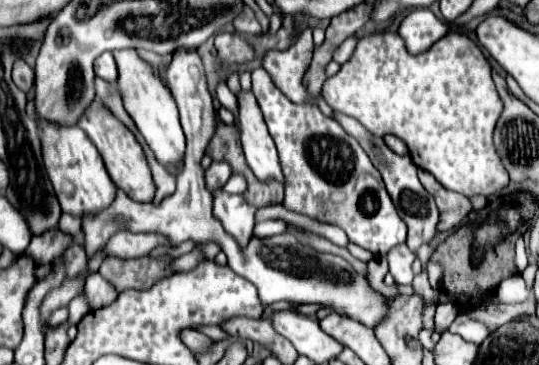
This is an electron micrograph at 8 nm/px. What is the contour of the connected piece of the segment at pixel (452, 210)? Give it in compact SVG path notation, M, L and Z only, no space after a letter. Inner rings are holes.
M419 169L419 179L423 183L423 187L435 197L437 207L441 211L441 221L439 221L439 231L449 231L453 227L457 227L471 211L471 201L465 195L459 195L455 191L445 189L441 183L437 183L433 179L431 173Z

